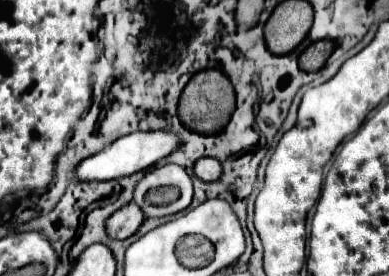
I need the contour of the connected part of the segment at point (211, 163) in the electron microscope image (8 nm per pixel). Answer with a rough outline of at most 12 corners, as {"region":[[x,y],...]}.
{"region":[[211,157],[195,163],[195,175],[215,181],[221,175],[221,163]]}

